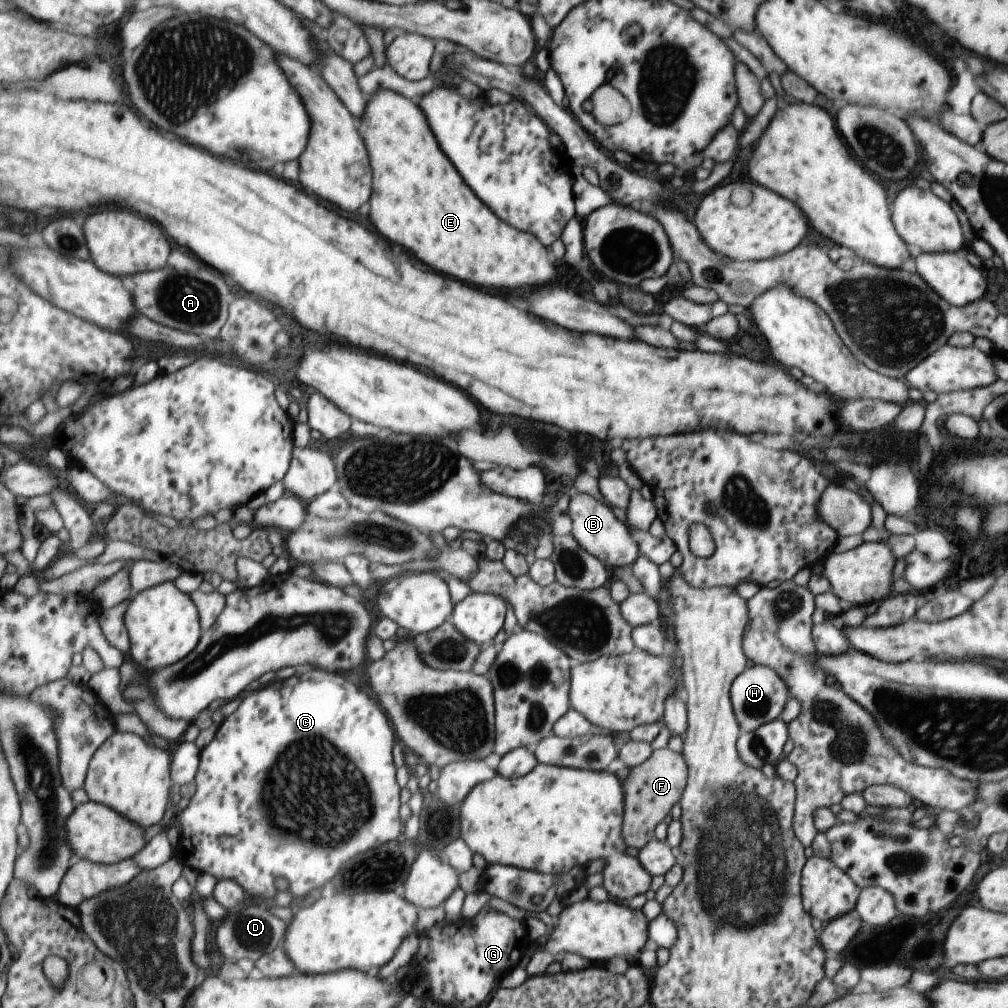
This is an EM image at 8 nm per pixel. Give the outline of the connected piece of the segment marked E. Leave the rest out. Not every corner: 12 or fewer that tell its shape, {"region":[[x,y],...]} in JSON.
{"region":[[416,100],[362,120],[384,238],[482,288],[558,270],[464,184]]}

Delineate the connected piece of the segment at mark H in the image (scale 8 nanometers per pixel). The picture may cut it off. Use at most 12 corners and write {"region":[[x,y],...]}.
{"region":[[770,666],[746,668],[733,684],[742,730],[782,714],[791,690]]}

